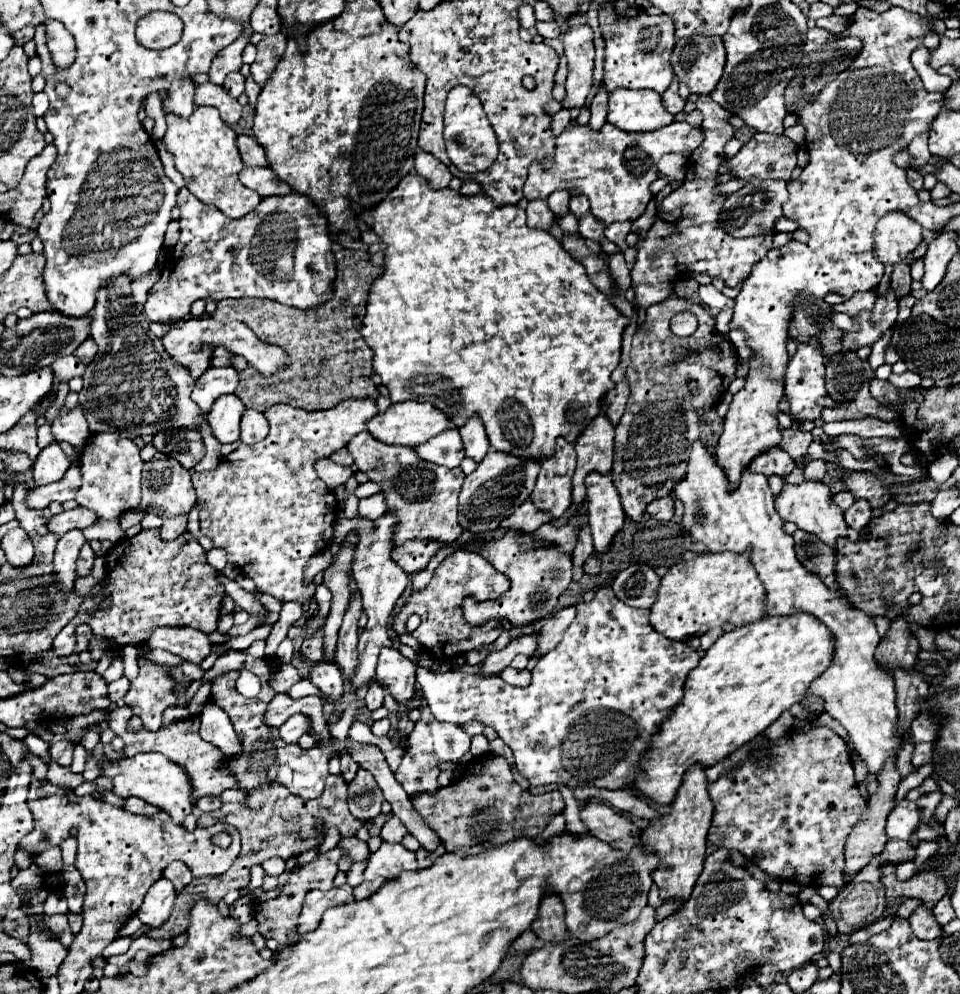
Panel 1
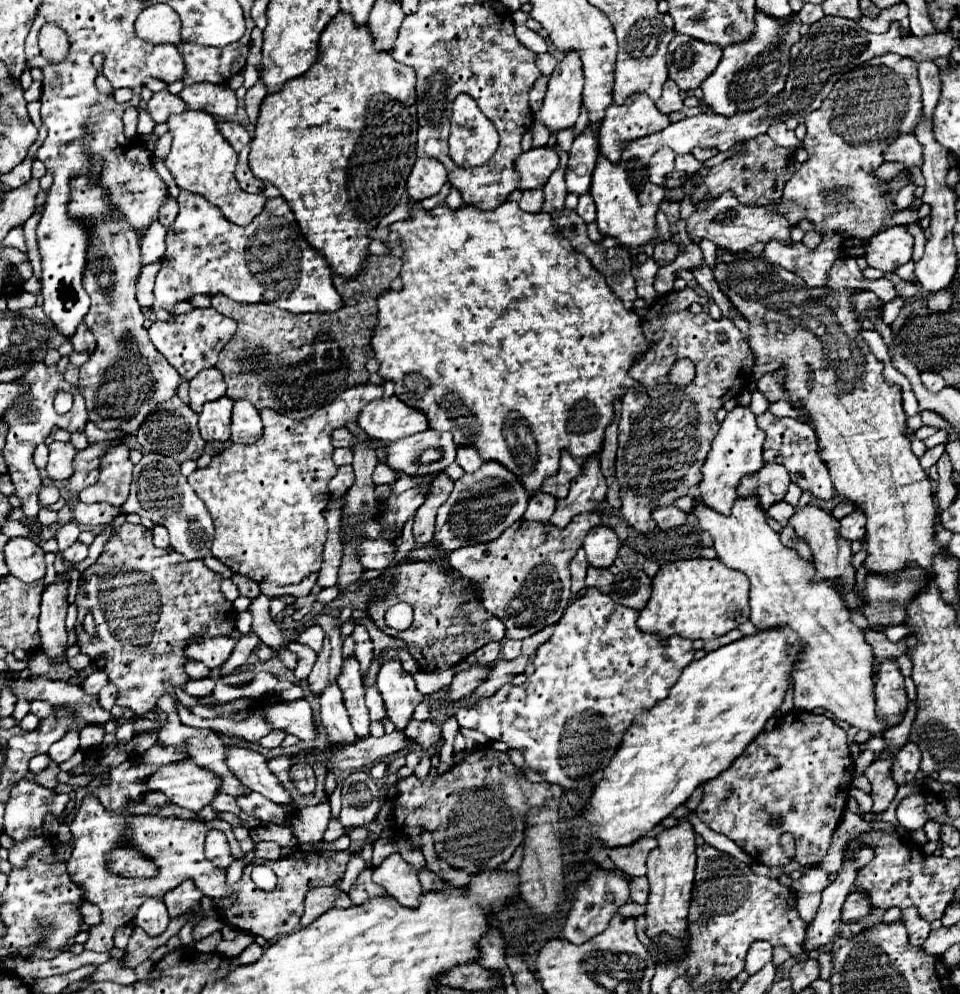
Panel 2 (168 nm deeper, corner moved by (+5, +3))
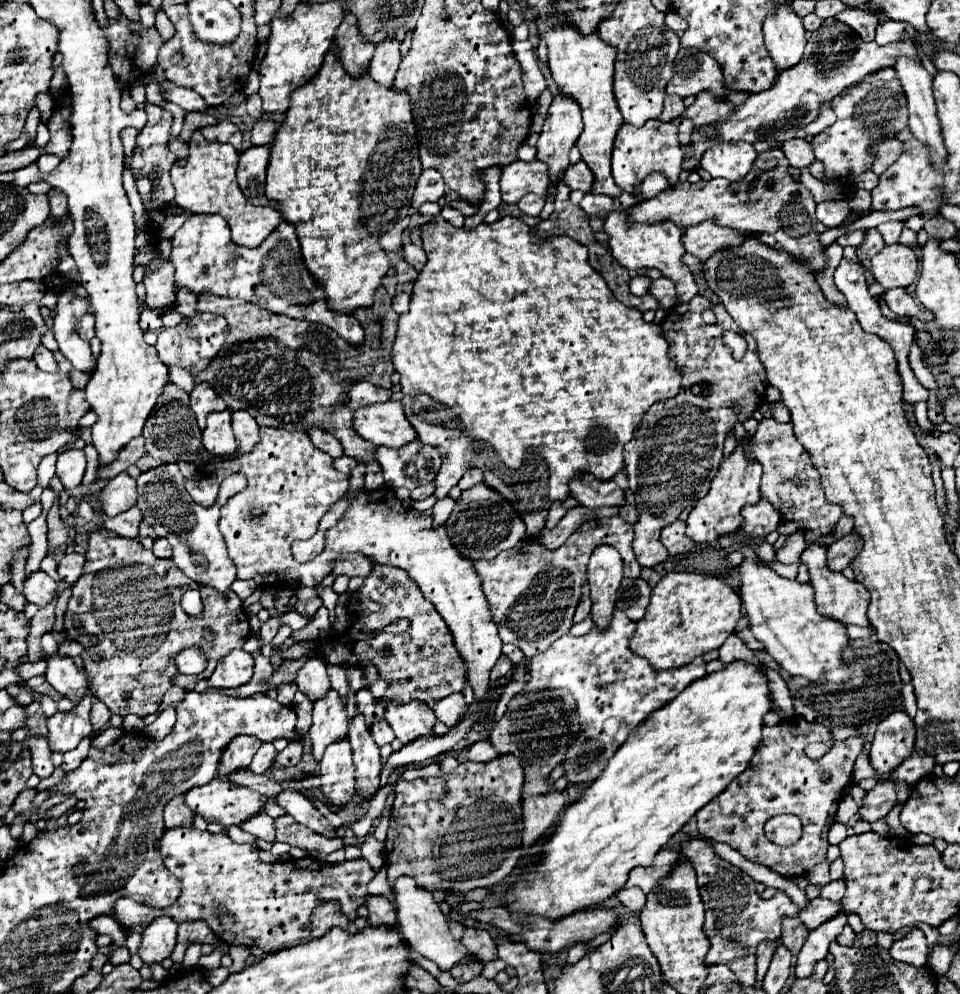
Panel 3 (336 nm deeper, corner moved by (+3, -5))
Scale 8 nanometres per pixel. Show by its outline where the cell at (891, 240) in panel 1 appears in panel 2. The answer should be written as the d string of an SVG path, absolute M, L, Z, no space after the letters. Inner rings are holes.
M895 225L873 235L865 245L865 259L869 267L879 271L895 271L911 259L913 235L905 225Z

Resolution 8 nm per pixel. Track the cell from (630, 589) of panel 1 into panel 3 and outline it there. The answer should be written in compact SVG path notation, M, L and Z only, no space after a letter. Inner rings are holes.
M625 577L617 593L617 609L621 609L631 621L641 621L651 597L651 587L643 579Z

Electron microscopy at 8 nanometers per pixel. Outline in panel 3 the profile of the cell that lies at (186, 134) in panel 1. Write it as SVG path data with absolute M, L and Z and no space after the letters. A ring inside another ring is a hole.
M199 131L193 133L189 147L191 147L191 153L189 153L187 165L181 167L175 163L171 167L175 203L191 213L221 215L231 229L233 243L237 245L243 245L243 247L261 245L271 235L271 231L279 227L279 223L283 221L283 215L273 207L253 207L245 199L245 195L241 193L237 185L237 177L235 177L235 169L239 161L239 153L235 151L235 147L227 143L209 143Z

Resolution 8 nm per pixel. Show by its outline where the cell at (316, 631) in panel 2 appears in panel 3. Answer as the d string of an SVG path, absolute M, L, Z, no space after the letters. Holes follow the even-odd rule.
M327 665L327 673L331 677L331 685L337 693L341 693L341 699L345 699L347 703L347 695L349 695L349 687L347 687L347 679L345 679L345 667L343 665Z

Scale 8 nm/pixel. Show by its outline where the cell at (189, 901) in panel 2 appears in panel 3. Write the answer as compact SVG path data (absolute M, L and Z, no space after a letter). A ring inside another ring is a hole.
M203 921L181 923L181 925L179 925L179 935L177 935L177 947L175 947L171 959L181 965L183 955L185 955L185 949L187 949L191 943L201 943L201 945L203 945L203 943L209 943L209 945L215 945L215 943L217 943L217 937L213 935L213 931L211 931Z

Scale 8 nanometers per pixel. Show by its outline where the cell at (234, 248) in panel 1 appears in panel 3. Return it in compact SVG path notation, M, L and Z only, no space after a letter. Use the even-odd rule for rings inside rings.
M191 215L173 237L171 263L175 265L177 289L187 287L197 295L213 293L221 297L241 297L273 313L327 325L353 347L363 343L363 329L353 315L327 309L323 289L317 287L305 269L295 229L287 221L283 221L259 247L249 249L231 241L229 227L221 215Z

